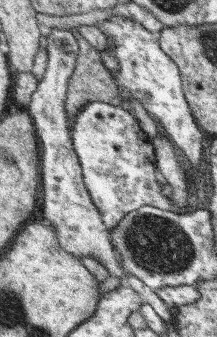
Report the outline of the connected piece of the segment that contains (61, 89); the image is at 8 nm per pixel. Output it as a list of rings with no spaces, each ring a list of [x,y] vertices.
[[[55,27],[47,38],[48,63],[43,77],[38,83],[32,101],[26,109],[34,119],[34,127],[42,142],[42,175],[44,186],[43,219],[54,226],[60,247],[75,257],[93,257],[102,262],[114,277],[122,280],[127,271],[118,259],[113,246],[110,229],[105,224],[99,207],[94,204],[85,184],[85,175],[81,159],[73,144],[70,131],[66,98],[69,95],[70,79],[76,69],[80,45],[76,37],[66,29]]]

